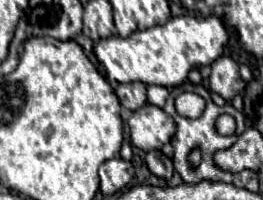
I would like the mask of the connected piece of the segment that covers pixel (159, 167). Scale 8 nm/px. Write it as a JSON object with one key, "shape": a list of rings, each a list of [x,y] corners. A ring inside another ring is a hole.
{"shape":[[[152,150],[146,154],[146,164],[150,168],[150,172],[158,178],[164,178],[164,180],[170,180],[170,176],[174,174],[174,166],[172,166],[172,160],[166,158],[160,150]]]}

